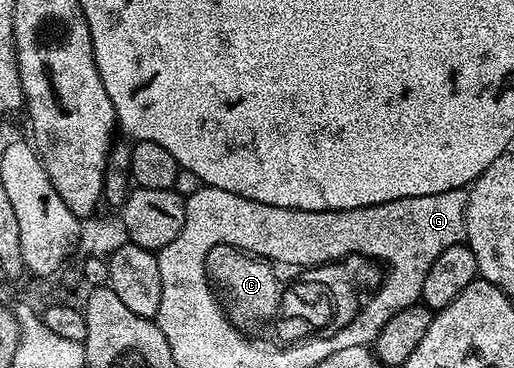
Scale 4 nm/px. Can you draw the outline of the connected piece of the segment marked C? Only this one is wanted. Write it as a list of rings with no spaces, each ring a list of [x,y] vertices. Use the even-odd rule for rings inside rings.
[[[219,244],[207,252],[205,271],[213,285],[220,286],[219,291],[222,294],[224,292],[228,298],[225,298],[224,309],[235,327],[247,328],[250,324],[270,317],[277,310],[280,302],[280,284],[274,272],[275,267],[263,257],[255,257],[229,244]]]

